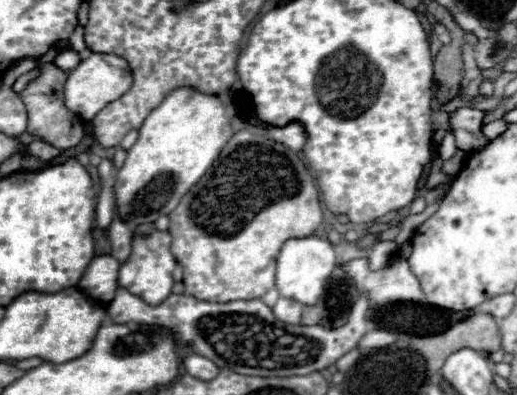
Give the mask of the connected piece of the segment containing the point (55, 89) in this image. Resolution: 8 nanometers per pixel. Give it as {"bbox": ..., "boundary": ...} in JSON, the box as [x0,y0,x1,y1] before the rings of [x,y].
{"bbox":[20,63,84,149],"boundary":[[[42,63],[38,65],[38,69],[40,69],[40,75],[32,79],[26,85],[26,89],[20,93],[28,111],[28,133],[48,141],[58,149],[70,149],[82,141],[84,125],[82,125],[82,119],[76,117],[64,105],[64,83],[68,79],[68,71],[56,67],[54,63]]]}

